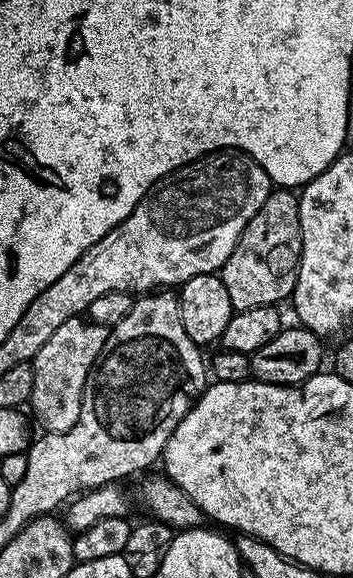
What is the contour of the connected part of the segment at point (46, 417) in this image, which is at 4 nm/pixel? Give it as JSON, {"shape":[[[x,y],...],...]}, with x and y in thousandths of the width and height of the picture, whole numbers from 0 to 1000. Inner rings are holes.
{"shape":[[[244,548],[198,550],[150,574],[150,581],[139,581],[139,588],[127,588],[127,602],[105,609],[93,623],[93,678],[82,709],[93,723],[99,715],[125,749],[170,751],[218,734],[246,652],[280,621],[306,576],[306,566],[278,564]]]}

